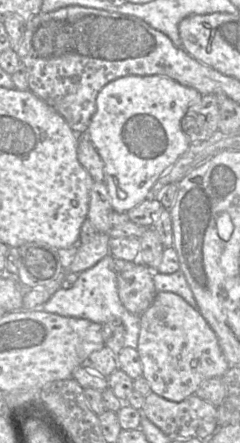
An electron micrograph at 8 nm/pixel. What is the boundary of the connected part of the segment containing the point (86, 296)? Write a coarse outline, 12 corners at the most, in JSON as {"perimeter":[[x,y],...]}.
{"perimeter":[[113,256],[59,288],[43,311],[105,324],[120,319],[136,349],[140,316],[121,303]]}

